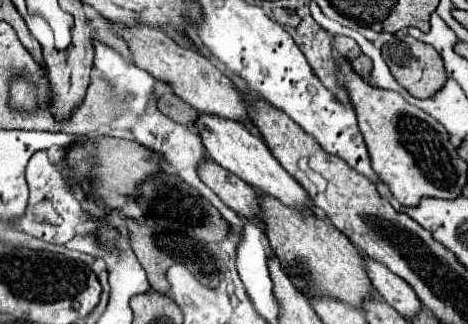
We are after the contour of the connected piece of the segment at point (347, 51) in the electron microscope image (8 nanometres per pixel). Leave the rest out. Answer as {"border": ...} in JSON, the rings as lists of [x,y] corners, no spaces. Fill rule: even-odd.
{"border":[[[335,35],[333,37],[333,47],[337,49],[337,53],[345,59],[355,59],[361,51],[359,51],[359,45],[351,39],[351,37],[343,37],[343,35]]]}

